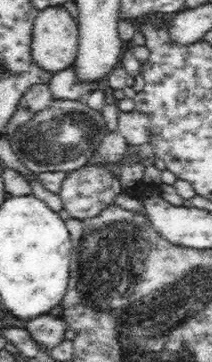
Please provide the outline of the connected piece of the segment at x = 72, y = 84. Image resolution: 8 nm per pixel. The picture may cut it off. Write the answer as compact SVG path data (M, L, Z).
M69 67L52 73L51 79L47 84L53 94L54 100L79 100L81 95L87 95L87 93L99 89L104 82L99 81L99 83L95 82L94 84L83 84L75 76L75 70Z

